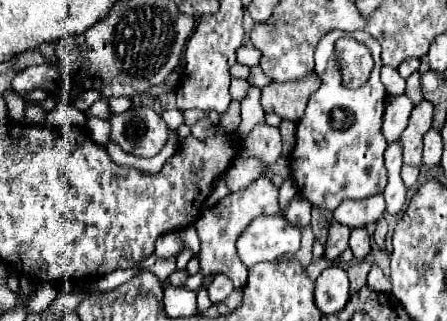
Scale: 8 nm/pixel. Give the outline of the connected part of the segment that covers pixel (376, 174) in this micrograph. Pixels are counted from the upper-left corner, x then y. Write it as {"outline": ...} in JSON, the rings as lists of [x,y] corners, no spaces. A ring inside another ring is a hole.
{"outline":[[[341,32],[325,34],[315,52],[315,72],[321,78],[319,90],[309,98],[303,118],[297,124],[297,144],[289,156],[295,184],[305,200],[321,210],[335,210],[343,200],[361,200],[381,194],[387,184],[383,166],[383,152],[387,142],[381,134],[387,92],[379,80],[381,46],[367,32]],[[339,38],[353,38],[365,44],[375,60],[369,82],[357,90],[343,90],[337,64],[333,60],[333,46]]]}

